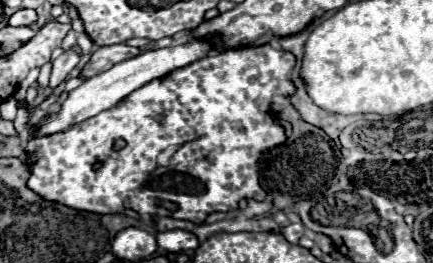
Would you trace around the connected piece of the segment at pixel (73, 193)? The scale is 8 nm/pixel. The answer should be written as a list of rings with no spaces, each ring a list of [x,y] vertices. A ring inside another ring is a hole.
[[[271,45],[209,53],[185,69],[177,69],[157,81],[149,81],[149,85],[129,93],[129,97],[123,97],[113,109],[101,111],[89,121],[83,121],[63,133],[29,139],[27,159],[31,177],[27,185],[43,199],[59,201],[79,211],[119,213],[123,209],[133,209],[143,217],[167,215],[193,223],[203,223],[207,215],[215,211],[239,211],[239,203],[243,199],[263,201],[267,193],[259,185],[257,161],[263,151],[285,141],[283,127],[275,123],[275,115],[271,111],[271,97],[275,93],[295,93],[289,79],[293,67],[295,57],[289,51],[273,49]],[[115,139],[123,139],[125,147],[115,151]],[[170,145],[177,145],[177,153],[173,155],[171,165],[163,169],[157,165],[157,155]],[[95,161],[103,161],[99,171],[93,171]]]

